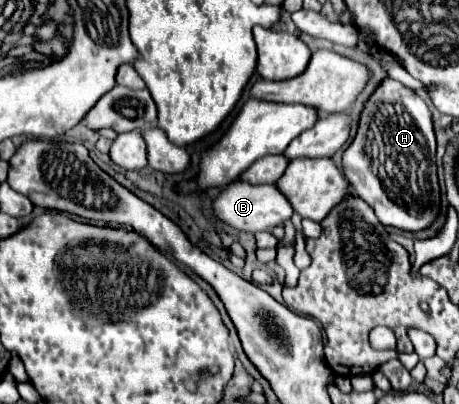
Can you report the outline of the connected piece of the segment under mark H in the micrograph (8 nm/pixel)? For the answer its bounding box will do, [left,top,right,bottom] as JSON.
[342,78,440,232]

